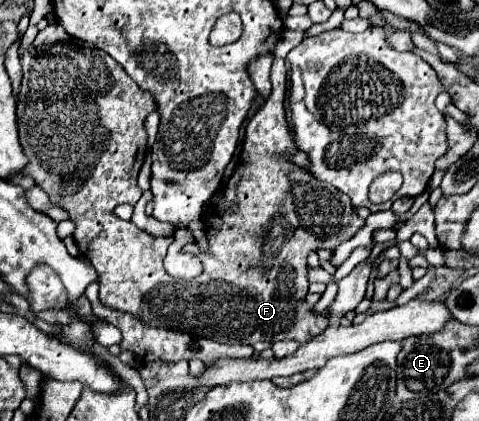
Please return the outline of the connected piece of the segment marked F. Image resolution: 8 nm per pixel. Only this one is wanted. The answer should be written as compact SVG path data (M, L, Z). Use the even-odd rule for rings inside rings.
M70 43L50 45L30 49L20 61L24 77L18 95L16 121L20 145L28 157L22 175L32 177L36 185L48 193L50 203L62 207L70 215L70 221L76 225L72 237L80 253L94 265L100 277L100 303L104 307L132 313L150 327L190 333L228 345L254 345L256 341L274 343L282 339L306 341L330 325L324 315L318 319L318 315L314 315L310 305L304 301L308 293L306 261L308 255L316 253L320 247L334 251L342 241L354 237L354 233L362 229L364 219L356 215L350 197L334 189L334 185L326 185L326 181L310 177L310 173L296 163L290 163L288 157L294 155L296 149L284 111L288 75L284 59L274 59L272 63L270 95L250 119L240 163L222 191L226 201L238 201L238 211L226 213L222 205L208 209L206 223L210 225L210 231L206 235L210 241L210 255L202 253L198 245L188 245L188 251L198 255L204 265L204 271L190 281L174 279L164 271L162 261L174 237L152 237L142 233L132 221L122 221L114 215L116 205L136 205L142 197L142 191L136 185L136 177L146 155L146 131L142 123L146 115L156 109L154 97L144 89L138 89L122 65L118 65L112 57L106 57L102 49L74 47Z

